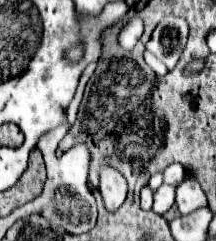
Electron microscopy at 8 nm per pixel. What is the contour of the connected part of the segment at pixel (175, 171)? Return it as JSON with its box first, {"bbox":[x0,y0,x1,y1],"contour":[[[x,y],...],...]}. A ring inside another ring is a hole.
{"bbox":[163,163,185,185],"contour":[[[174,163],[163,171],[163,175],[165,184],[179,185],[184,180],[185,169],[183,165]]]}

